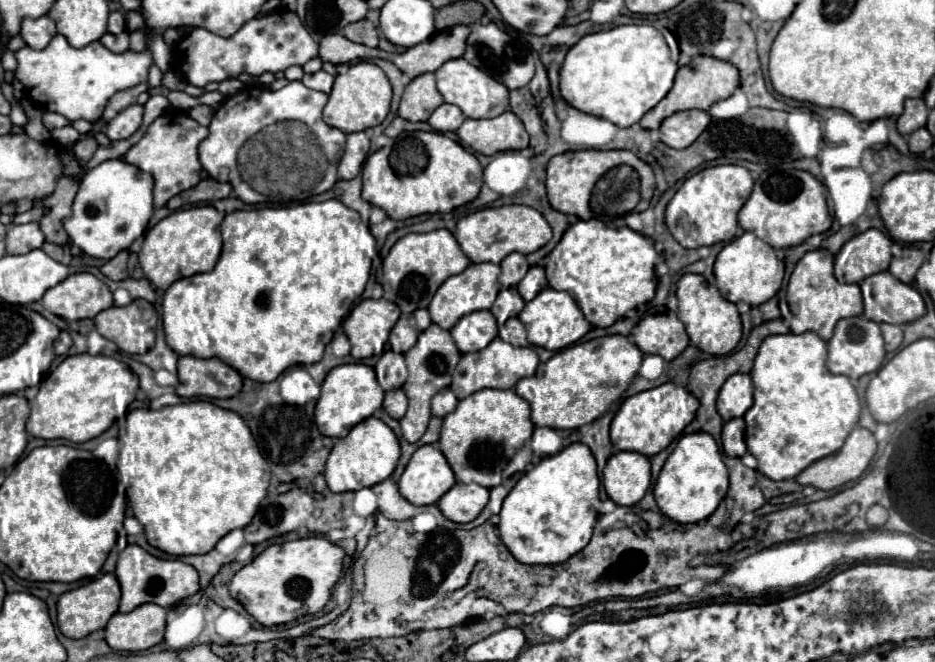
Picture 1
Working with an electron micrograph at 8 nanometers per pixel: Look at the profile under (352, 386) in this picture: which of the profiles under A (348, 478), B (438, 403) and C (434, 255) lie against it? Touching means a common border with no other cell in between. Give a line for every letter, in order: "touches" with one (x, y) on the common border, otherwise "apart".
A: touches (353, 427)
B: apart
C: apart

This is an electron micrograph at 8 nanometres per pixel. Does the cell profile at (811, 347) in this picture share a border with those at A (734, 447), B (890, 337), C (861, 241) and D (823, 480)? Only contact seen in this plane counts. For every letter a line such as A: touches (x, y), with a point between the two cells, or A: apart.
A: touches (744, 433)
B: apart
C: apart
D: touches (826, 455)

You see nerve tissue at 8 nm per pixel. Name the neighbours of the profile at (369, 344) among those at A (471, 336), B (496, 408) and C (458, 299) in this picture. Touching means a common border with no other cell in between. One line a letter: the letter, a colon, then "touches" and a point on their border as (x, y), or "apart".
A: apart
B: apart
C: apart

